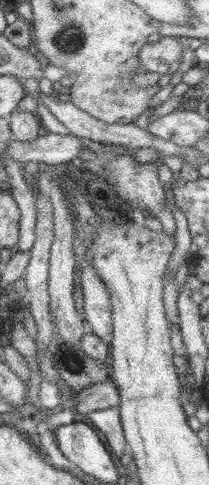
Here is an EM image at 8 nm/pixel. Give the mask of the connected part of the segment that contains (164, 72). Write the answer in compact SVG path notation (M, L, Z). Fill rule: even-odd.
M161 37L156 42L148 42L138 51L138 61L147 72L158 73L165 80L168 78L170 65L174 61L180 61L182 53L182 44L176 38Z

